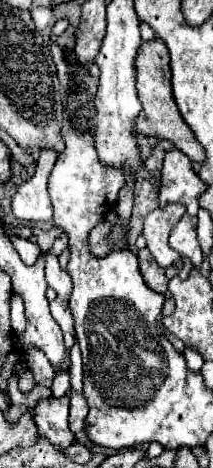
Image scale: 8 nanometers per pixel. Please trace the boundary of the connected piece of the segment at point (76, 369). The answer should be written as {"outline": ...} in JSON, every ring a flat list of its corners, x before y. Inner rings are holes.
{"outline":[[76,342,74,346,70,349,70,382,71,387,80,392,83,389,83,362,82,355,78,343]]}

